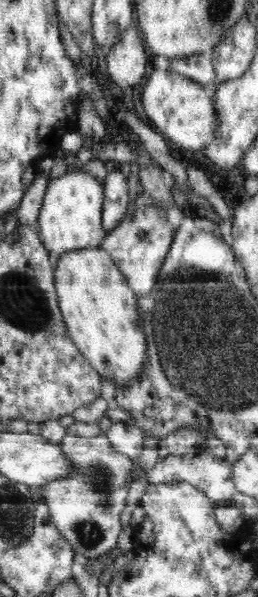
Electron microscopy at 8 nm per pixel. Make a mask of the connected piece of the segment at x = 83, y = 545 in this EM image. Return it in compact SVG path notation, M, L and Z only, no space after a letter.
M104 433L96 437L66 435L62 444L64 455L70 460L74 473L66 479L56 479L44 486L41 499L48 504L52 522L70 542L72 550L90 561L106 552L113 554L120 535L120 513L126 505L130 489L131 471L135 466L130 456L120 453Z

